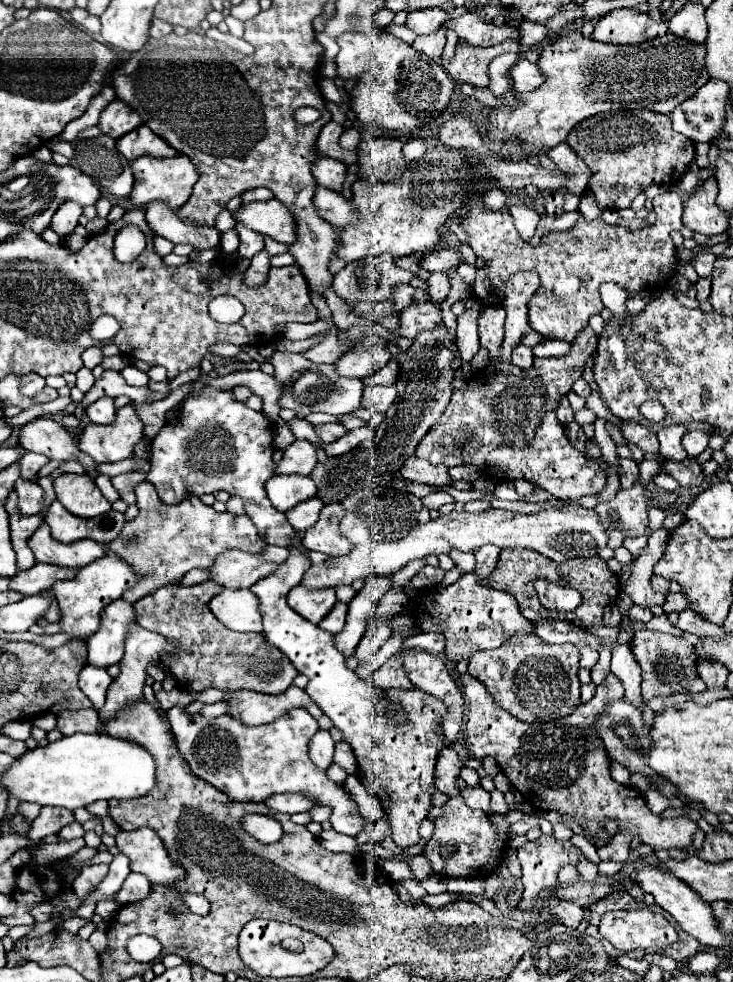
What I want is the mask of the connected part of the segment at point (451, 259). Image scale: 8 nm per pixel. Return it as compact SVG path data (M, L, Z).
M439 248L421 260L421 268L425 268L427 272L449 272L451 268L457 268L459 262L461 262L459 252Z

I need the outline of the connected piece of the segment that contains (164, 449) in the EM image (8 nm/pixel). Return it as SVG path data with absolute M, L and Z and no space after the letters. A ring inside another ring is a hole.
M199 374L199 378L191 382L190 399L182 401L181 416L177 426L163 426L161 432L151 442L151 470L147 472L147 480L157 488L159 498L163 502L183 502L191 496L213 494L217 490L227 490L231 496L241 496L245 500L247 516L259 528L259 536L265 538L267 544L277 546L293 546L297 542L297 532L289 526L283 512L273 508L265 494L265 482L275 474L273 462L273 428L269 418L263 412L255 412L247 408L245 402L239 402L231 390L217 390L209 384L209 376Z

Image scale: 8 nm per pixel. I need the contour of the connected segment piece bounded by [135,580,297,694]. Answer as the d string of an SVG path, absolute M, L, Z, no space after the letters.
M173 582L155 590L153 594L143 596L137 608L137 624L167 636L183 646L183 650L171 658L163 658L163 664L169 668L169 674L177 680L179 690L187 692L203 692L207 688L221 690L253 690L263 694L281 694L285 692L297 670L289 662L289 658L267 644L261 634L253 632L233 632L225 628L207 608L209 600L221 592L222 587L215 582L199 582L193 586L183 586L181 582Z

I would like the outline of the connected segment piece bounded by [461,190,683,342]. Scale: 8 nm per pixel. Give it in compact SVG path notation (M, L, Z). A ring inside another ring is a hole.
M667 190L655 196L655 212L659 212L659 218L651 228L629 230L623 226L609 226L601 218L593 222L579 220L571 230L555 230L545 234L541 244L533 248L519 240L515 228L505 228L501 246L499 214L509 214L507 208L499 212L473 210L467 214L461 226L469 234L469 246L475 250L475 254L487 260L487 266L477 270L473 294L477 294L485 305L500 305L505 282L511 278L511 274L517 274L519 270L533 270L539 274L541 286L529 300L531 328L545 338L573 342L575 336L587 326L589 318L603 310L603 302L599 298L599 286L603 282L623 284L627 294L635 296L641 290L653 290L657 284L661 288L673 280L677 270L677 254L670 234L683 227L683 202L679 194Z

